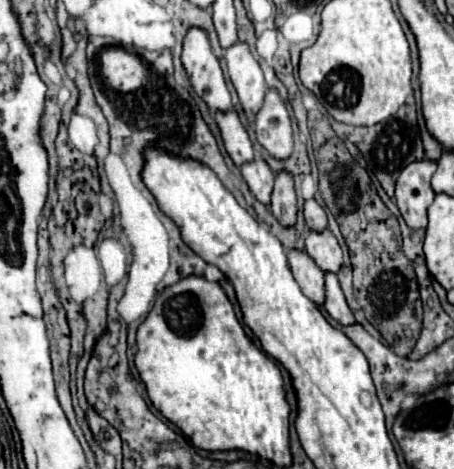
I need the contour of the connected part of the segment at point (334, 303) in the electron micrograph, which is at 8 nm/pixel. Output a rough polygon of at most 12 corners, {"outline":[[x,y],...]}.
{"outline":[[326,273],[324,309],[340,325],[356,323],[338,279]]}

